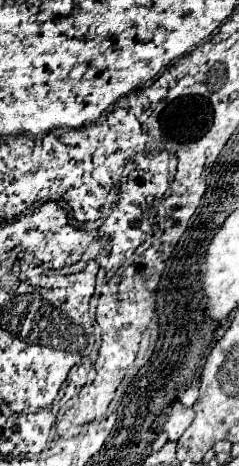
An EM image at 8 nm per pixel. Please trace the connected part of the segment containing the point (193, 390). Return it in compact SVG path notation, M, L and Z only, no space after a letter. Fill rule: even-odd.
M192 385L185 390L179 398L179 401L186 407L192 407L199 396L199 386Z

